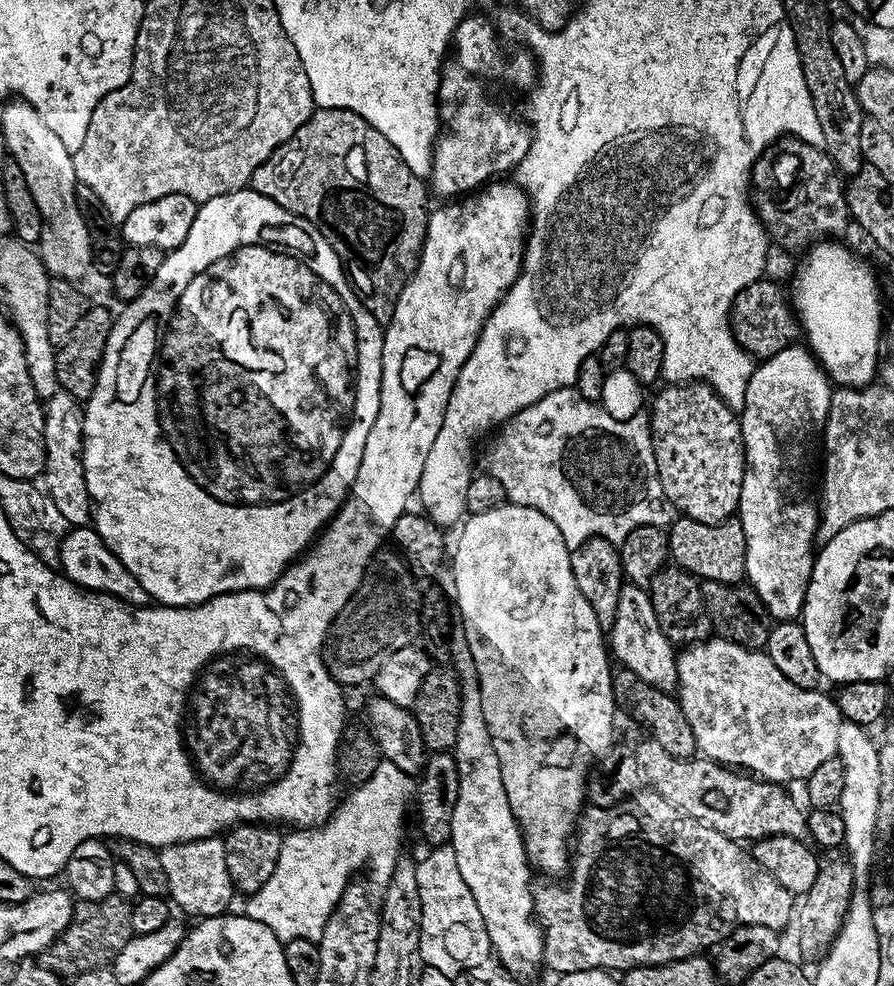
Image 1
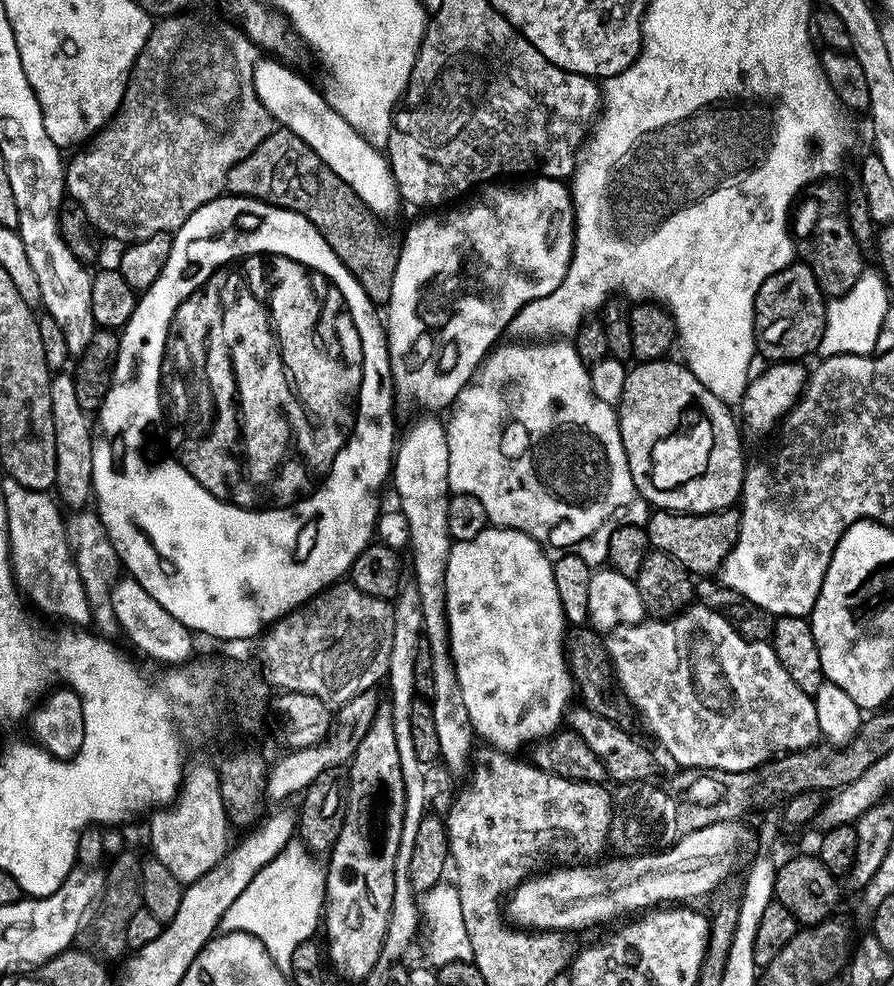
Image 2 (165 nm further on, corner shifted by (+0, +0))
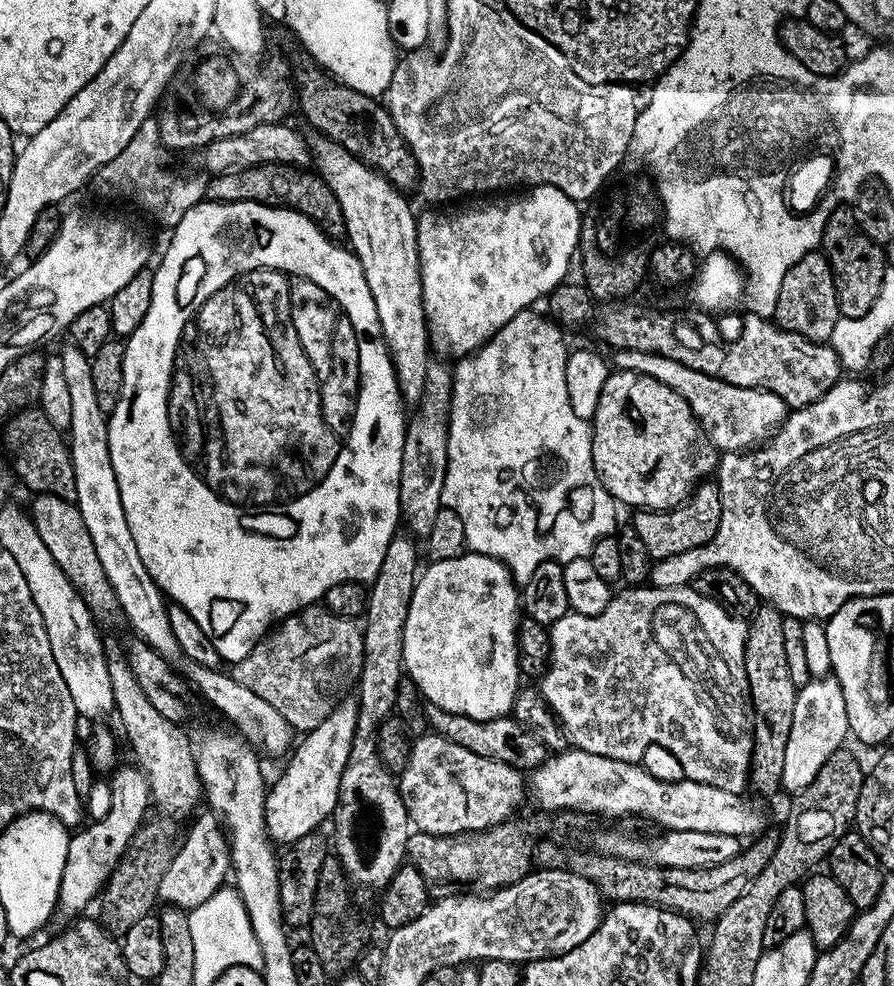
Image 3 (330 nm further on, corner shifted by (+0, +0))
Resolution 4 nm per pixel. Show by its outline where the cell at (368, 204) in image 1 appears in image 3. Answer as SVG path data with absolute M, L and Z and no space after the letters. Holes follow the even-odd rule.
M259 164L249 168L238 168L235 172L223 172L212 176L206 184L206 196L217 204L233 204L252 200L255 204L271 204L301 212L308 220L313 220L320 231L329 238L345 235L342 206L330 190L330 186L315 171L295 164Z

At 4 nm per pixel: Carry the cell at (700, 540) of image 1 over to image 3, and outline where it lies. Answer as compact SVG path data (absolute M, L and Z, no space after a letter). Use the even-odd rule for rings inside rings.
M701 482L697 484L691 496L676 508L645 508L631 513L630 527L642 538L642 546L646 546L653 561L674 558L674 554L686 554L686 550L694 550L698 546L706 546L718 534L718 526L722 522L722 498L720 486L716 482Z

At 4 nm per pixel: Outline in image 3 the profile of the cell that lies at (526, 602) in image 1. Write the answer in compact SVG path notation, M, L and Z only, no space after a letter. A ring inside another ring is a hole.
M468 550L458 558L446 558L434 560L427 565L429 568L419 573L414 586L414 594L410 598L410 614L406 614L406 630L402 638L402 654L404 655L404 671L406 676L416 683L421 697L429 705L441 707L451 714L469 716L472 719L490 720L507 717L515 709L516 696L522 687L522 675L519 666L519 646L517 644L517 632L522 619L522 592L517 581L513 580L512 572L501 560L495 560L489 556L483 556L477 552Z

